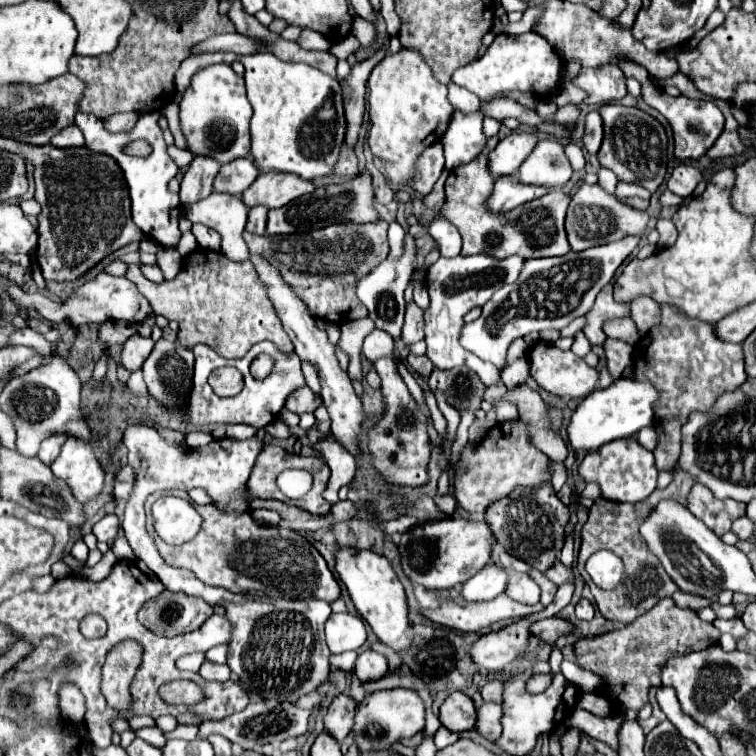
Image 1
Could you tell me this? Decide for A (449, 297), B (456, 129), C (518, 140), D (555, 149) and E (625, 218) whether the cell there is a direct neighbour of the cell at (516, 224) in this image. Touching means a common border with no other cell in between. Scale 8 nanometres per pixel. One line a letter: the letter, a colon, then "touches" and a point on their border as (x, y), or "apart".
A: touches (492, 256)
B: touches (473, 159)
C: touches (487, 162)
D: touches (556, 187)
E: touches (564, 223)

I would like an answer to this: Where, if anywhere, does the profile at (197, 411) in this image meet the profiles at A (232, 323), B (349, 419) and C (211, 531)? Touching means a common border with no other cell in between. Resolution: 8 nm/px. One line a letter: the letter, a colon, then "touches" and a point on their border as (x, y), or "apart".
A: touches (246, 352)
B: touches (296, 356)
C: apart

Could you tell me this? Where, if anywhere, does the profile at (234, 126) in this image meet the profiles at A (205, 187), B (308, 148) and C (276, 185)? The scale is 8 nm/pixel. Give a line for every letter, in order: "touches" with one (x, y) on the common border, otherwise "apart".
A: touches (208, 157)
B: touches (251, 115)
C: apart

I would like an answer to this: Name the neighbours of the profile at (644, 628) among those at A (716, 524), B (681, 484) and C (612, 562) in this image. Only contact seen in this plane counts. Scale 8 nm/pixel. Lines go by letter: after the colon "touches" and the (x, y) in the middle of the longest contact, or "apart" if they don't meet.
A: apart
B: touches (647, 611)
C: apart

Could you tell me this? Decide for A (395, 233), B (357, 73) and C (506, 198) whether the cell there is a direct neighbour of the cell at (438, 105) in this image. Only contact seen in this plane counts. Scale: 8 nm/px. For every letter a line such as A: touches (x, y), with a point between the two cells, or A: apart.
A: apart
B: touches (369, 77)
C: apart

